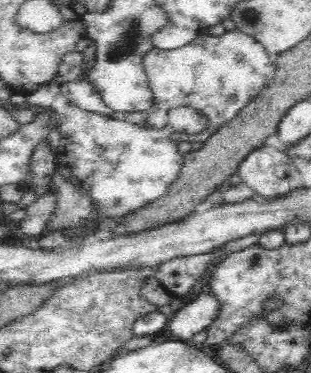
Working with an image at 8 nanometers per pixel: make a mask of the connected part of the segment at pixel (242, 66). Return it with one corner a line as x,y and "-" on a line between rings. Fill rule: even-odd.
236,29
221,35
202,33
192,43
178,49
161,50
152,48
143,55
143,66
155,103
151,109
139,113
116,114
102,100
94,86
86,79
59,84
60,94
66,100
88,112
100,113
108,118
123,120
148,129
164,130
167,125
168,109
192,107
202,111
209,120
209,129
196,136
172,134
176,145
182,143
202,144
214,136
225,124
233,121
268,85
275,74
276,62
268,55
265,47
256,38

